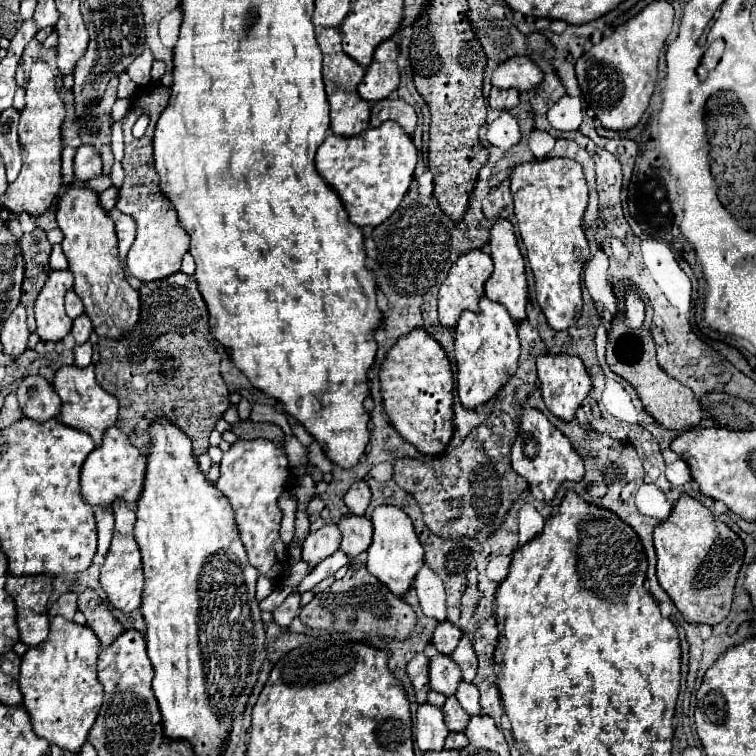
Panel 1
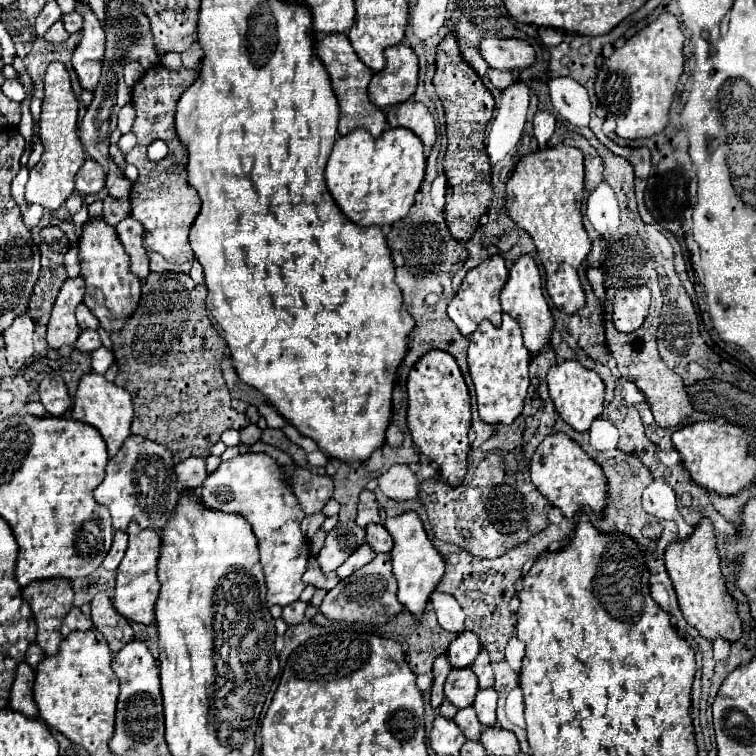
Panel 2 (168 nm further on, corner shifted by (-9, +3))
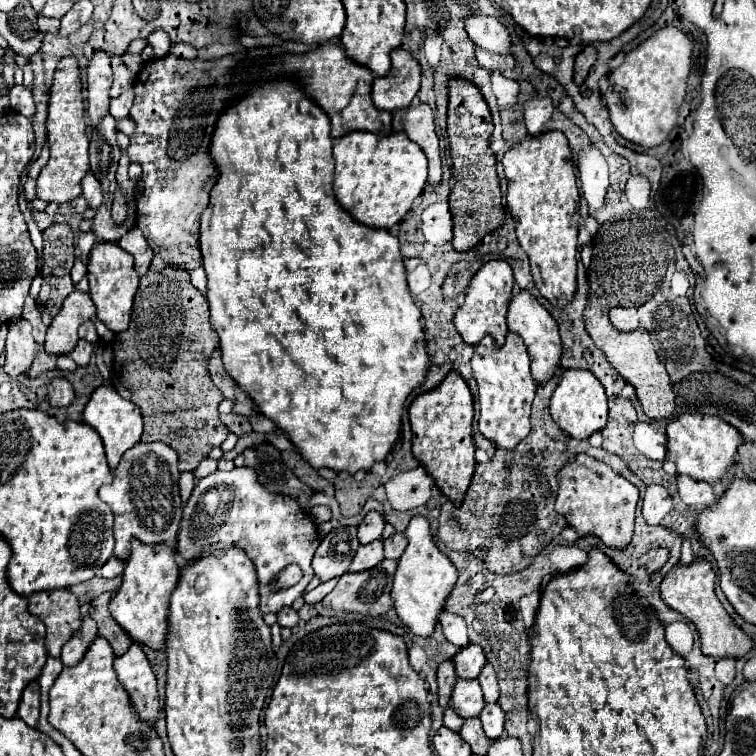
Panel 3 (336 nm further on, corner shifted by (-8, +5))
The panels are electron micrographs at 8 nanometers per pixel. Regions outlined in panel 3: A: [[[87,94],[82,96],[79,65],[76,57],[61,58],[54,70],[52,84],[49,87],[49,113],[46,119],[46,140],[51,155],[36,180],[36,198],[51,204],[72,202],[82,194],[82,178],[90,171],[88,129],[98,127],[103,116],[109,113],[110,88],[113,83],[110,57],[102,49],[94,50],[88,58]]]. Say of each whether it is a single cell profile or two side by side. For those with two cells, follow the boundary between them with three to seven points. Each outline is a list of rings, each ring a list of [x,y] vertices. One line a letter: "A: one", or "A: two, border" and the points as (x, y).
A: two, border (85, 100), (85, 114), (89, 127)

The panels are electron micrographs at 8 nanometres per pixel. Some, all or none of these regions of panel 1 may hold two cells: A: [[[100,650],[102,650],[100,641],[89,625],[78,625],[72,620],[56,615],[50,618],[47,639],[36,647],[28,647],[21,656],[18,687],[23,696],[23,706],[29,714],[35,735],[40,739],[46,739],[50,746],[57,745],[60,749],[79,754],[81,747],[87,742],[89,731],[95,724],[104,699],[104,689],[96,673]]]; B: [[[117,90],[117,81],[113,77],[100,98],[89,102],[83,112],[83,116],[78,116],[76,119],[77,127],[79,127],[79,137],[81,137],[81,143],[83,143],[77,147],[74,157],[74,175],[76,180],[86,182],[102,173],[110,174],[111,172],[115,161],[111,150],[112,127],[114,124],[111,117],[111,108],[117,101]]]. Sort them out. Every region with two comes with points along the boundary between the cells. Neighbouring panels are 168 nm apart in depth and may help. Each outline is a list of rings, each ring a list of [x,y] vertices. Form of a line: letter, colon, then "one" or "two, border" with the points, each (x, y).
A: one
B: two, border (83, 144), (90, 144), (99, 153), (102, 162), (102, 172)

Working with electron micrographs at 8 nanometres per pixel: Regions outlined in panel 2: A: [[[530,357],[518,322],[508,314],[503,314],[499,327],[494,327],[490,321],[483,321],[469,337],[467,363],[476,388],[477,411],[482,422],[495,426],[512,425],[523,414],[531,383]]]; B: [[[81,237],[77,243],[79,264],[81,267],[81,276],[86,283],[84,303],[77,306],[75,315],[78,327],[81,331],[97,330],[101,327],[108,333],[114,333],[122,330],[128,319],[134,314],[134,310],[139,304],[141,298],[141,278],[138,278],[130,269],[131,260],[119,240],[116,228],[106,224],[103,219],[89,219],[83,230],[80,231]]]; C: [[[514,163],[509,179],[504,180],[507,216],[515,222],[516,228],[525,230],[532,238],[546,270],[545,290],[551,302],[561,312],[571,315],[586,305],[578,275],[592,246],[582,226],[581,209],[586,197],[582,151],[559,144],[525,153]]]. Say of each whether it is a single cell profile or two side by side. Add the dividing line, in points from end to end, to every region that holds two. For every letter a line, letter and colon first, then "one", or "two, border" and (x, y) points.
A: one
B: two, border (82, 303), (96, 318), (99, 326)
C: one

